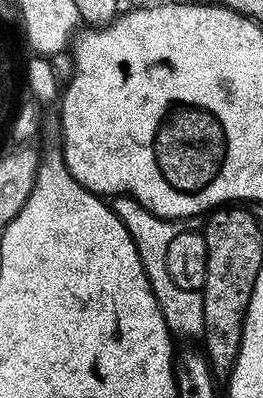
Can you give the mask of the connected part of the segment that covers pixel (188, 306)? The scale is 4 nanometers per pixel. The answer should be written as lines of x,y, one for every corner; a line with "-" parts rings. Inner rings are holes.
116,196
111,203
113,211
123,221
125,228
135,243
136,252
139,254
140,264
147,273
148,283
156,300
159,301
160,312
163,313
164,321
168,325
169,332
176,338
202,336
204,329
203,301
200,291
185,290
179,287
171,279
171,273
167,268
167,250
171,245
172,238
179,234
198,231
204,228
204,218
193,215
185,219
165,219
151,213
137,199
129,196
-
179,336
179,337
178,337

